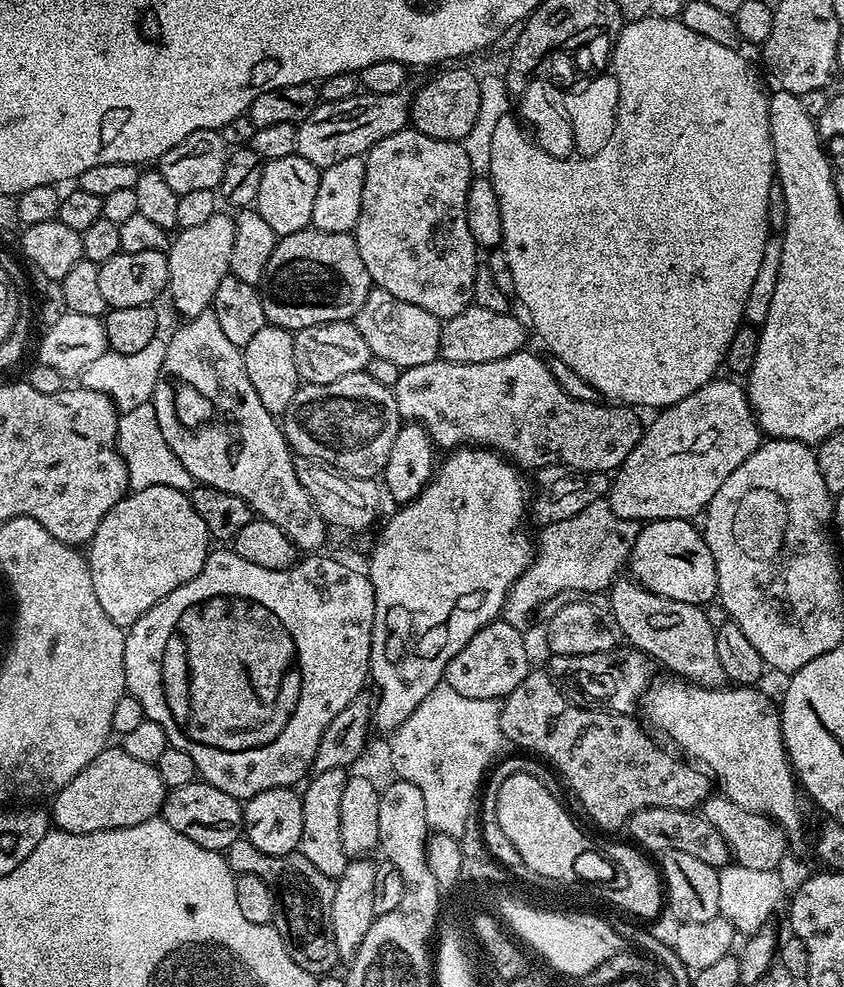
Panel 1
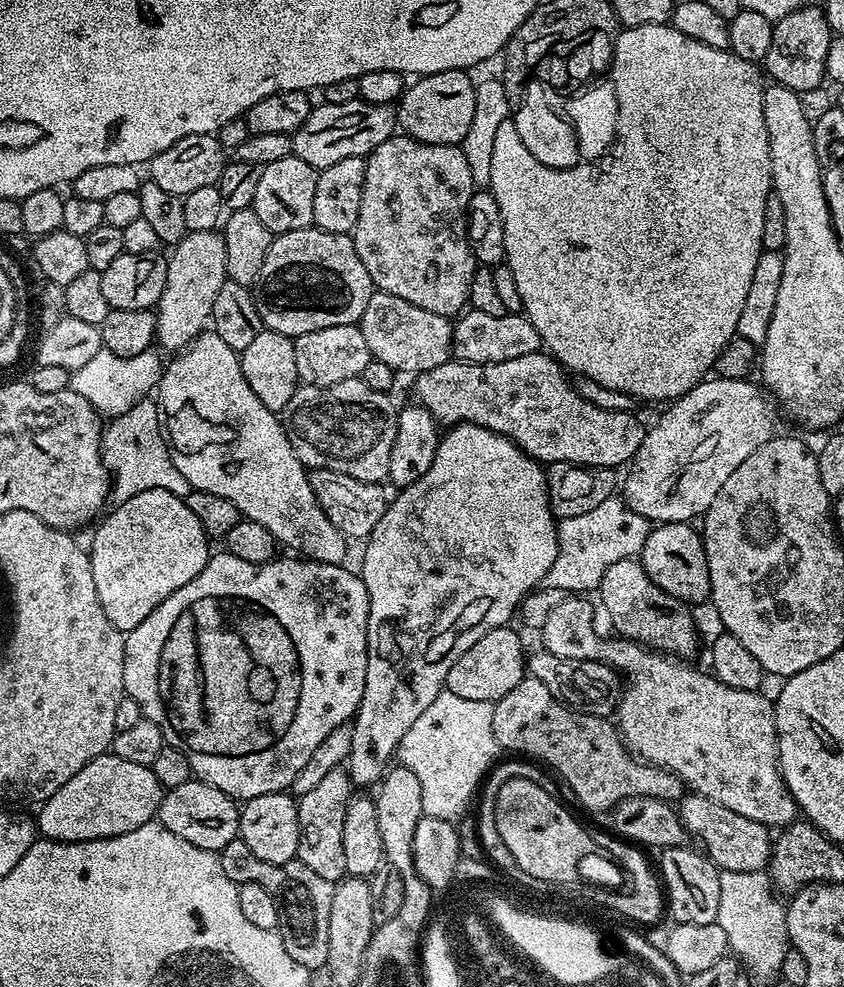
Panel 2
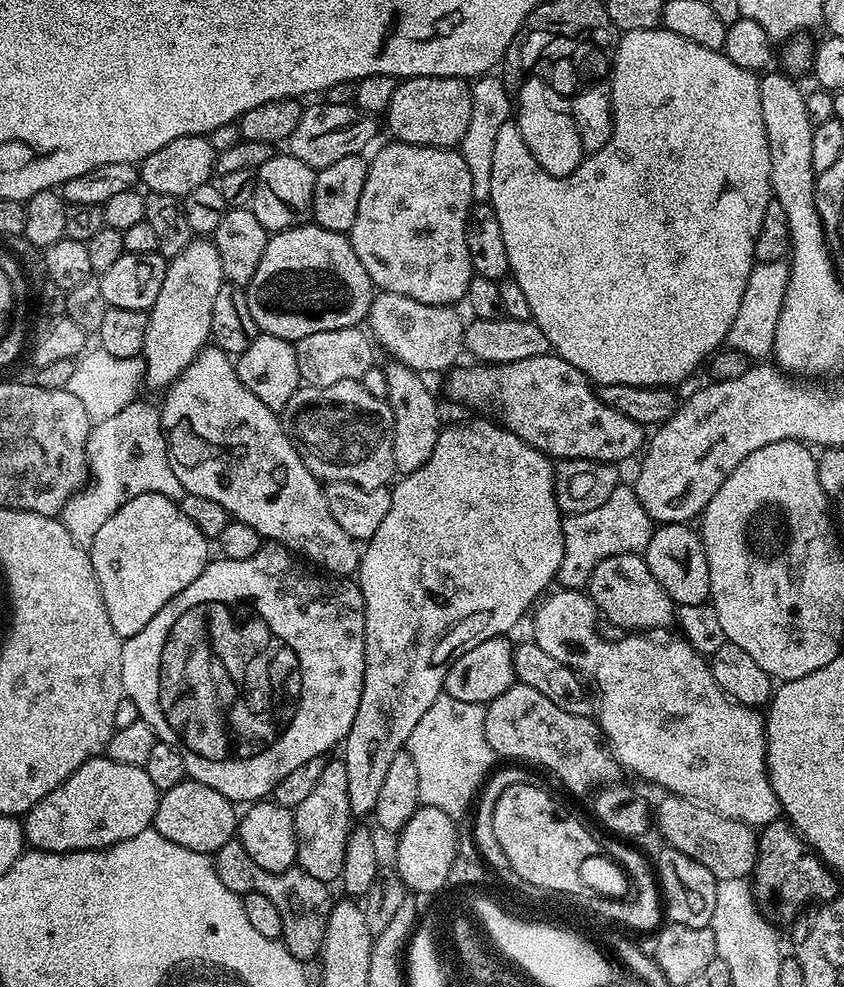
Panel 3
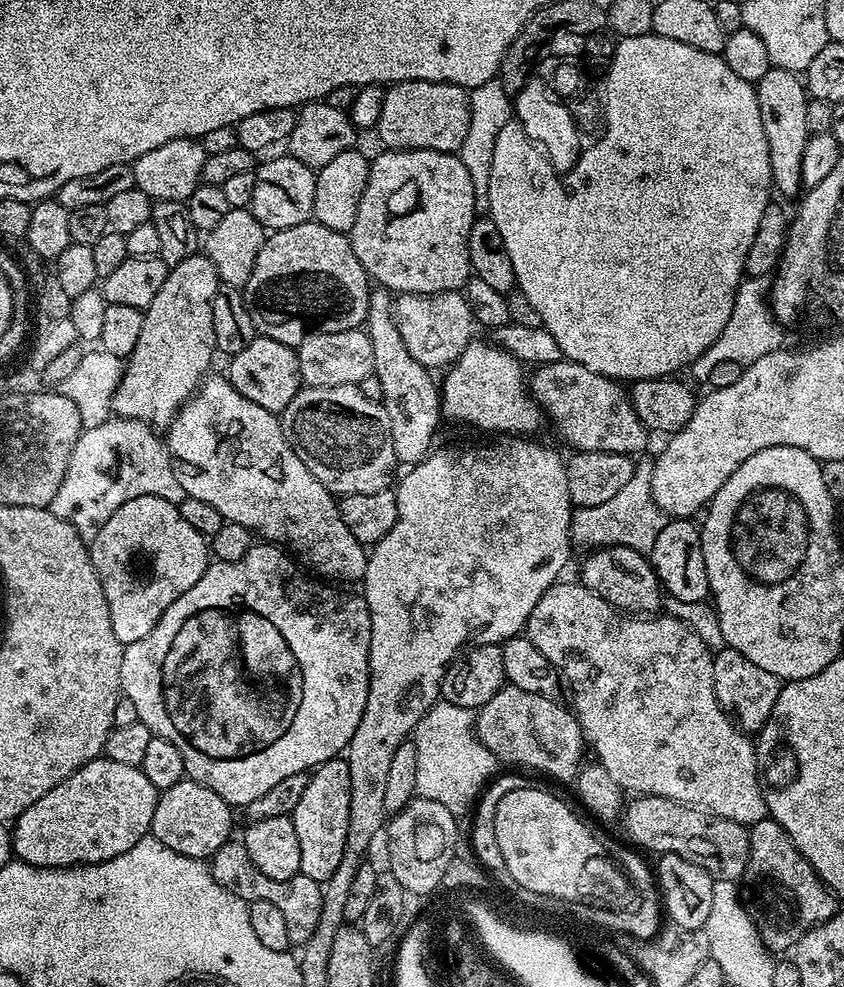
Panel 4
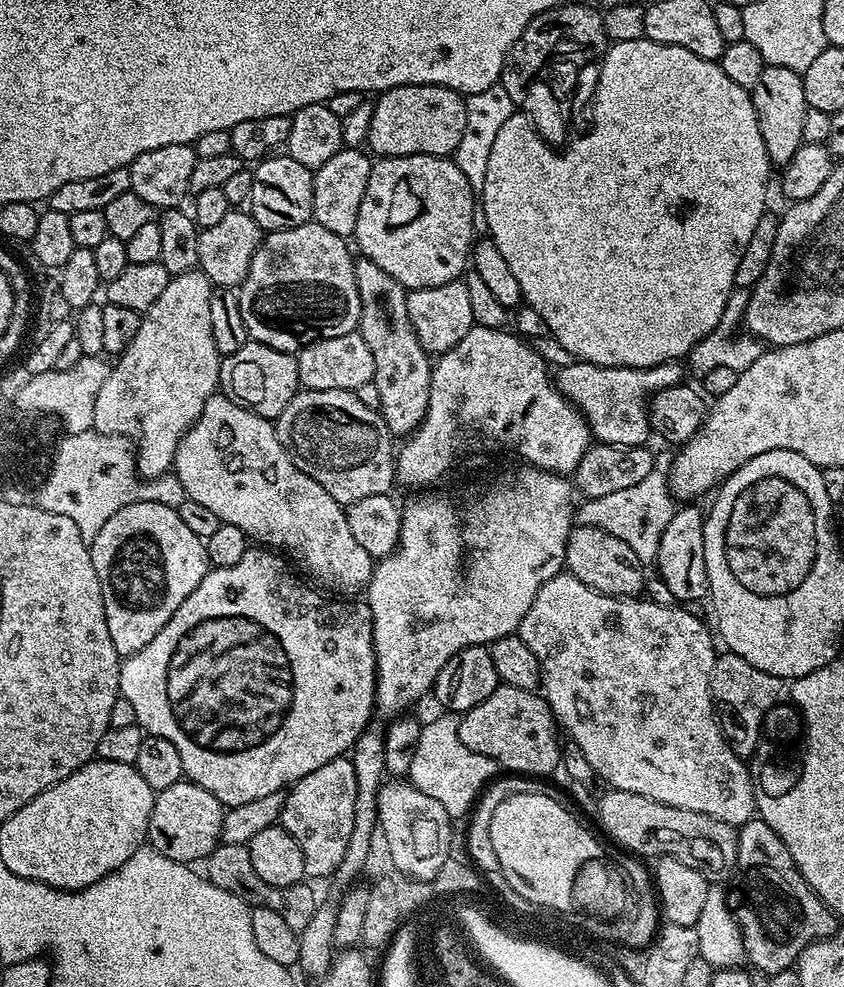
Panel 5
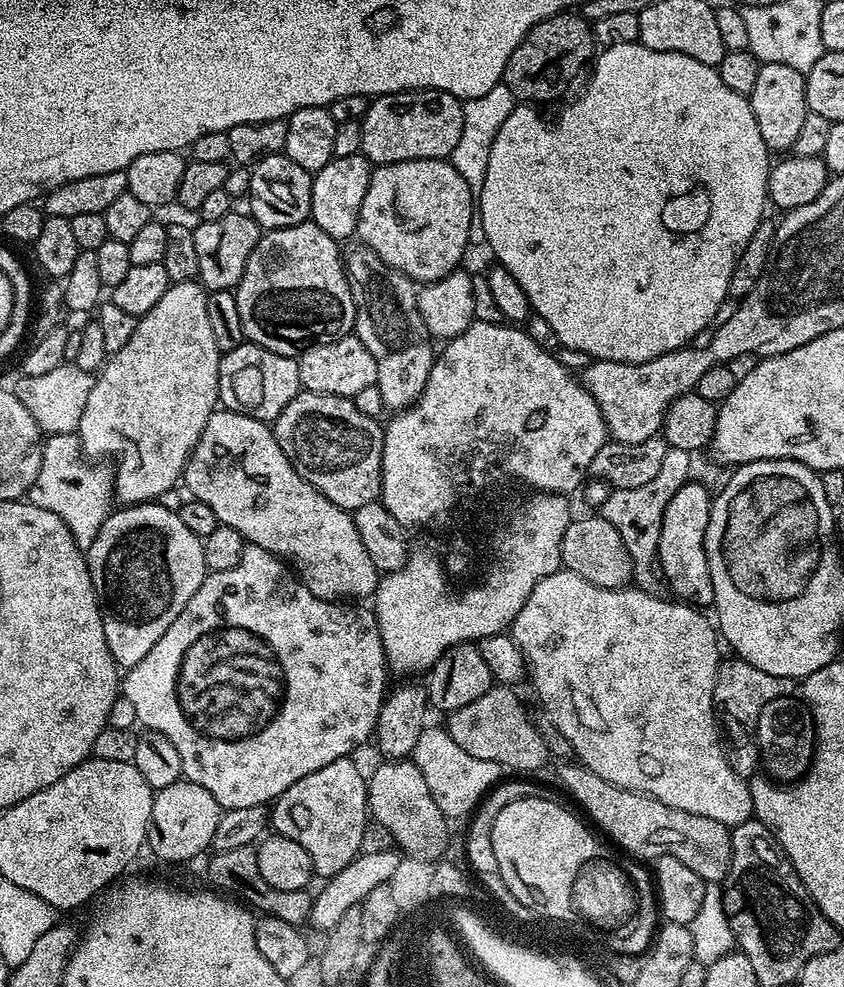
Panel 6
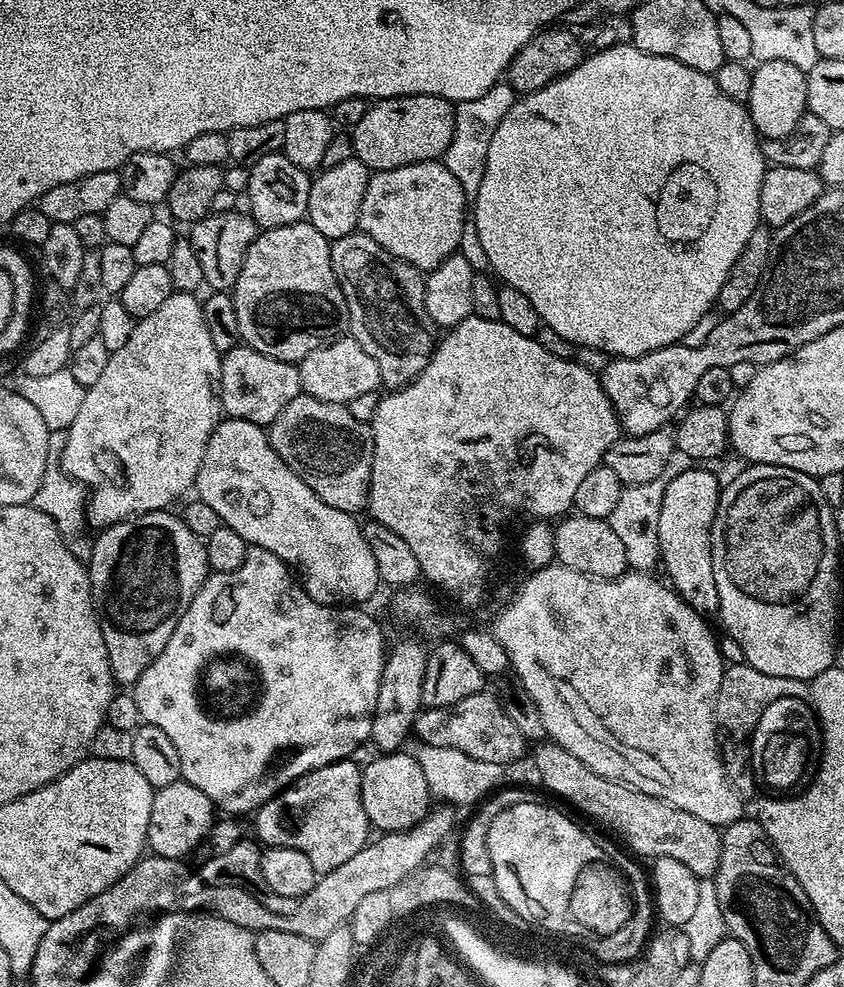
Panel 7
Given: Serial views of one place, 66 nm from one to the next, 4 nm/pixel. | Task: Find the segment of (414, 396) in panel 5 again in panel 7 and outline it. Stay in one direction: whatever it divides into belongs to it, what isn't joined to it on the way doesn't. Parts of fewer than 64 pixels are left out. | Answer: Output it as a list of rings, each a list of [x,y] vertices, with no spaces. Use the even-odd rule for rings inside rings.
[[[357,230],[331,241],[331,245],[332,265],[348,303],[347,327],[350,329],[350,335],[358,342],[358,346],[362,346],[362,350],[366,350],[366,354],[370,354],[370,358],[374,358],[374,362],[378,362],[381,385],[388,390],[403,388],[415,376],[422,374],[434,351],[434,325],[426,314],[424,301],[425,277],[419,268],[390,255],[385,248],[378,246],[378,242],[374,242],[374,238],[362,231]]]

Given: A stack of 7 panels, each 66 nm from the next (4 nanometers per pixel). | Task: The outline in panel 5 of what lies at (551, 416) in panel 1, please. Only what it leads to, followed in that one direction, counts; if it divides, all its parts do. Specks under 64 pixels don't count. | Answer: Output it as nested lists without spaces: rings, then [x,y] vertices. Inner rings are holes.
[[[576,360],[555,373],[557,390],[583,416],[593,437],[601,444],[644,446],[649,443],[648,401],[658,390],[669,388],[685,379],[683,363],[671,360],[653,368],[619,368],[598,366]]]

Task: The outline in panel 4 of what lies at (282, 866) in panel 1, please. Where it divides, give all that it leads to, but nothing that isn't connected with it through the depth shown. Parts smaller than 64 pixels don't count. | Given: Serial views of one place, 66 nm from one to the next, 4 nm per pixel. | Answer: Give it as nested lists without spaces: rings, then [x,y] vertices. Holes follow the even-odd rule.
[[[229,838],[225,844],[218,846],[206,864],[207,875],[211,876],[212,883],[217,884],[221,892],[234,894],[237,900],[251,902],[274,902],[282,919],[286,921],[288,943],[292,946],[304,944],[314,934],[314,926],[318,926],[318,917],[322,914],[322,894],[324,889],[321,881],[305,876],[295,876],[285,880],[266,878],[254,862],[250,862],[250,854],[246,854],[246,846],[236,838]]]

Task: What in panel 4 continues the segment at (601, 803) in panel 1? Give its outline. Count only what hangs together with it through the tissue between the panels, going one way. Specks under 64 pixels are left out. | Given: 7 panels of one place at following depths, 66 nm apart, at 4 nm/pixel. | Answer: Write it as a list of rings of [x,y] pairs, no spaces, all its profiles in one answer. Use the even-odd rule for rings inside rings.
[[[511,686],[502,687],[498,690],[498,694],[494,694],[494,698],[490,698],[490,702],[483,704],[475,713],[476,737],[483,742],[486,750],[490,750],[490,754],[496,756],[501,765],[519,766],[521,769],[537,768],[540,772],[549,772],[556,780],[575,781],[586,756],[586,741],[580,723],[576,721],[576,713],[565,705],[564,709],[560,702],[559,699],[550,696],[530,694],[526,690],[518,690]]]

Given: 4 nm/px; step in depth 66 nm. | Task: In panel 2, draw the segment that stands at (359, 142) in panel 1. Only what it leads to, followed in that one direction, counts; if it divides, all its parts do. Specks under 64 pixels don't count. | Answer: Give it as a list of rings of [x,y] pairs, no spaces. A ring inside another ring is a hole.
[[[359,99],[354,102],[346,102],[342,106],[333,104],[317,103],[312,112],[298,126],[298,130],[293,132],[292,137],[292,155],[302,158],[311,168],[321,169],[326,166],[334,166],[334,162],[342,162],[342,158],[351,156],[369,156],[374,149],[382,146],[382,142],[389,140],[397,131],[396,109],[390,104],[371,104],[365,100]]]

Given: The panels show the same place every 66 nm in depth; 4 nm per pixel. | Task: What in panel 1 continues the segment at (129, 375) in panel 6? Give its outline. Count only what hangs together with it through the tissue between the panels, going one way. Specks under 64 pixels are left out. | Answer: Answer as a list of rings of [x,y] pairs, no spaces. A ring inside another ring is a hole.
[[[217,214],[198,226],[179,229],[171,237],[166,253],[168,257],[168,286],[166,292],[169,297],[172,295],[172,304],[181,312],[181,317],[191,318],[211,309],[214,290],[218,290],[218,282],[222,282],[222,278],[230,275],[228,267],[230,266],[230,250],[234,250],[235,229],[236,222],[231,215]]]

